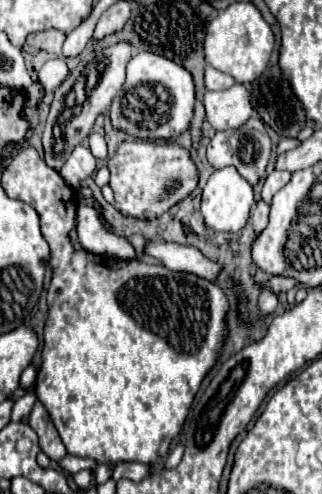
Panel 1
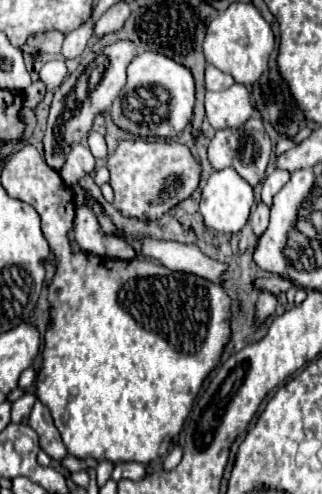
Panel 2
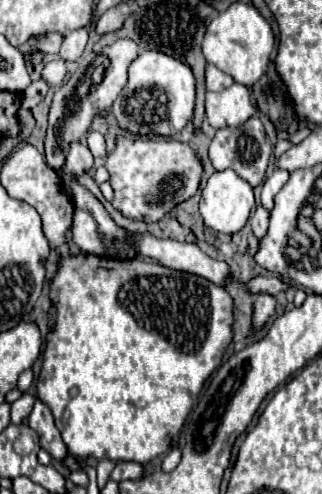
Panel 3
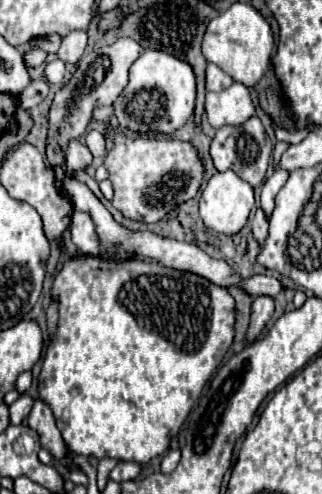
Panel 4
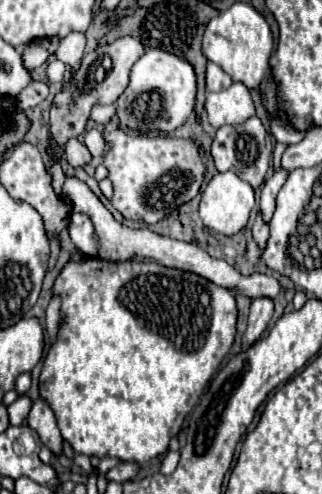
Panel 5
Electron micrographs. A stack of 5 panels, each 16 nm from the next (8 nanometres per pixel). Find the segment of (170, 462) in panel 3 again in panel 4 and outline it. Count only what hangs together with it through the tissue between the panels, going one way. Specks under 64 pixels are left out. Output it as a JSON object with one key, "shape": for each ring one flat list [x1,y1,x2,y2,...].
{"shape":[[170,450,164,456,164,460,162,460,162,472,164,474,170,474,178,466,178,462,180,462,180,450]]}

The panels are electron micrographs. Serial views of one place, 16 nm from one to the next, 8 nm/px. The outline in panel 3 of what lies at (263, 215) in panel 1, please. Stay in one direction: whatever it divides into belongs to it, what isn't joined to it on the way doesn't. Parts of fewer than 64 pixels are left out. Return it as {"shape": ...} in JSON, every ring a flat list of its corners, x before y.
{"shape":[[258,206,254,212,254,218,252,218,252,232,254,232,256,240,262,240,266,236,266,226,268,226,268,214,262,206]]}

